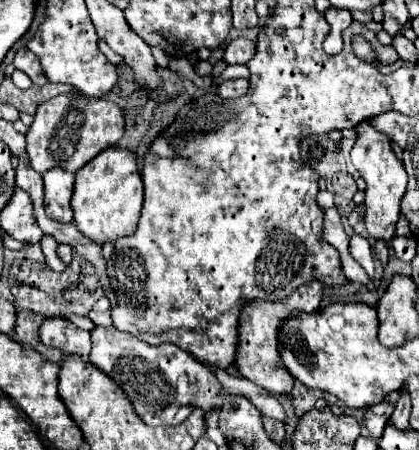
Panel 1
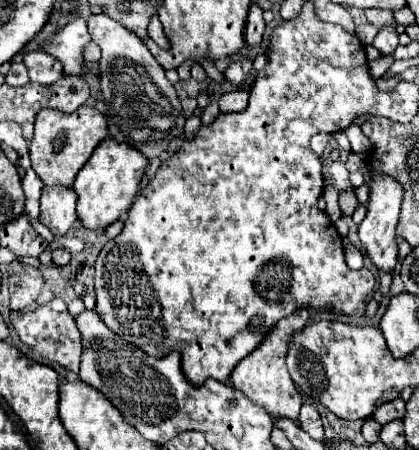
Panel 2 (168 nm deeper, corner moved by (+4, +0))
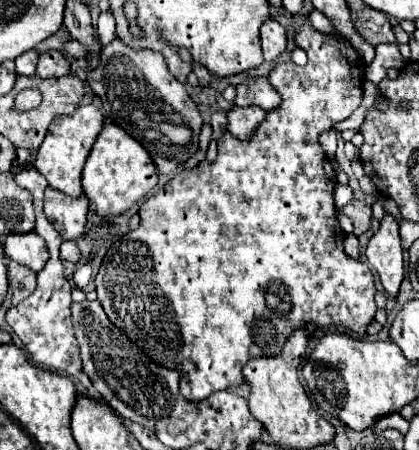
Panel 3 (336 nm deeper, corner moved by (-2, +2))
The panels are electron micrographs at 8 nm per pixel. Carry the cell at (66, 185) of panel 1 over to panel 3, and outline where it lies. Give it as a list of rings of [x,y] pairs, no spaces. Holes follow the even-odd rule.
[[[51,187],[45,189],[45,215],[63,239],[77,239],[83,233],[87,209],[89,201],[85,195],[71,199]]]

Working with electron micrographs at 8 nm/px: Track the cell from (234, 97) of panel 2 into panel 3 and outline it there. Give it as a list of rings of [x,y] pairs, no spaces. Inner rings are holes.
[[[233,105],[231,111],[227,113],[227,129],[239,139],[249,139],[249,135],[253,133],[253,129],[257,129],[263,117],[265,111],[259,109],[257,105],[249,105],[249,107]]]

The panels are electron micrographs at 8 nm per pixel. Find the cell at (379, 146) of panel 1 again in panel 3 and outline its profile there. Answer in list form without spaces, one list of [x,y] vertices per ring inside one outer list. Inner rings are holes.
[[[385,213],[379,229],[369,239],[365,255],[379,273],[385,291],[397,295],[403,279],[403,249],[399,239],[399,221],[393,215]]]

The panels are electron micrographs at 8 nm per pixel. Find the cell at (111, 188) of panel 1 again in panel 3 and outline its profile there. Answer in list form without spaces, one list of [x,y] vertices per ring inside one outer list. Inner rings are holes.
[[[105,125],[83,169],[83,193],[95,205],[95,213],[99,217],[121,215],[127,209],[131,209],[141,197],[145,197],[155,185],[157,169],[143,145],[117,125]]]

